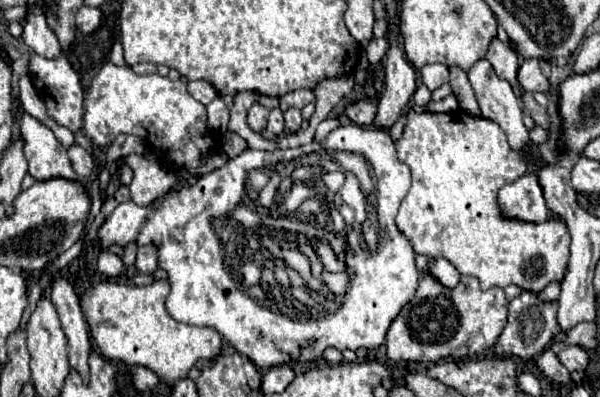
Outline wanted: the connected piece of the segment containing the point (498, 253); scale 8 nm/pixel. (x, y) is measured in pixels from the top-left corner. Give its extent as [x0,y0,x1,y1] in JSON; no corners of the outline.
[395,110,571,292]

